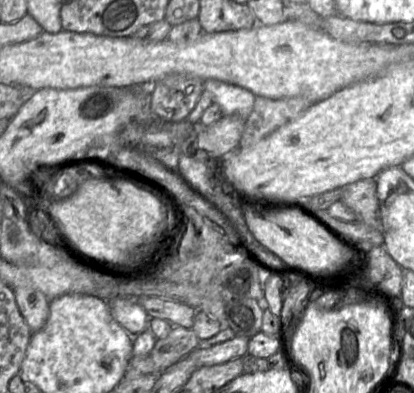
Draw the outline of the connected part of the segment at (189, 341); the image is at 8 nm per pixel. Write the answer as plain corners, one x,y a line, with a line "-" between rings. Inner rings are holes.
173,326
169,334
161,339
156,339
155,345
150,356
155,364
155,372
151,374
160,374
173,364
187,356
191,351
200,346
200,339
192,329
180,326

